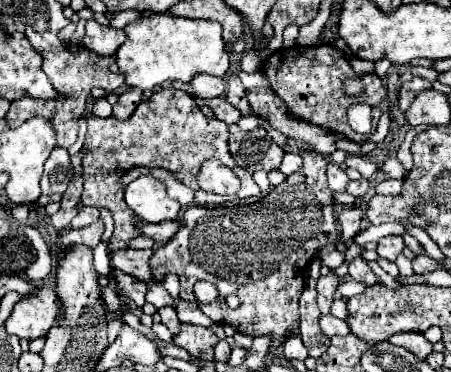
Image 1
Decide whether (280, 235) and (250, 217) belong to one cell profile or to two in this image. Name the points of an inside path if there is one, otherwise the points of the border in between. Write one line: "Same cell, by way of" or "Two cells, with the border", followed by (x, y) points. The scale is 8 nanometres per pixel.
Same cell, by way of (259, 232)

